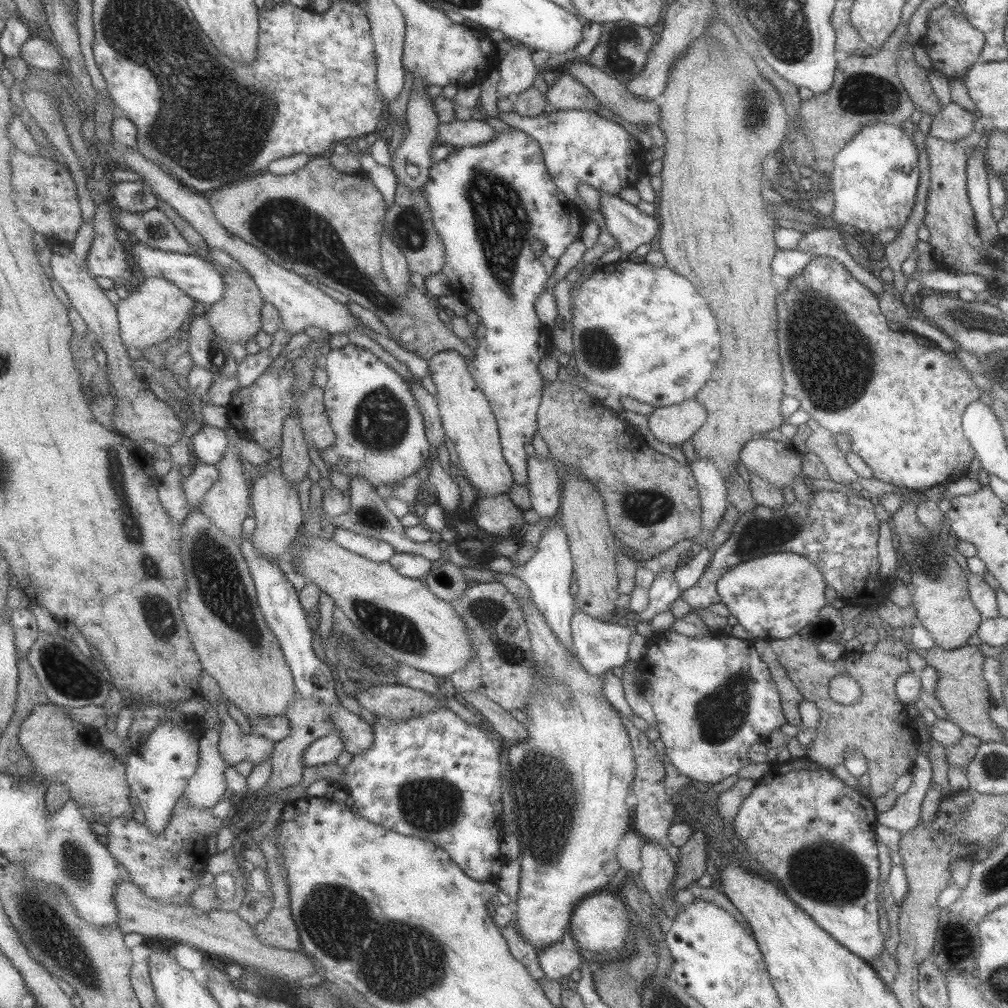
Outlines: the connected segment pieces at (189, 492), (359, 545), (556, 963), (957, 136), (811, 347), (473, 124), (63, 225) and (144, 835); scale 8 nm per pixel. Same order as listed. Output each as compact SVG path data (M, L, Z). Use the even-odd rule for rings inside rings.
M194 462L192 474L182 478L181 482L181 491L187 499L187 504L198 508L207 489L218 479L219 472L215 465Z
M335 530L331 540L337 546L341 546L341 548L345 548L345 550L361 555L373 562L388 561L396 553L395 549L387 542L357 534L352 530Z
M561 941L553 942L541 951L537 951L539 967L545 977L564 982L572 970L586 966L578 949L565 950Z
M949 102L933 116L928 134L933 138L956 142L973 131L973 114L963 106Z
M816 256L811 260L804 270L801 270L795 277L791 278L786 289L775 296L775 309L777 309L777 355L781 365L781 376L783 377L783 396L791 396L799 401L799 409L805 411L810 419L813 419L833 434L847 435L851 437L851 452L860 456L872 471L873 478L882 482L893 484L907 493L923 492L936 485L952 483L962 476L966 476L967 468L973 460L974 450L967 441L961 428L961 416L965 406L973 400L977 400L980 390L969 378L969 372L962 367L962 364L954 357L953 353L945 352L931 340L923 338L911 331L890 330L887 326L887 319L879 311L877 297L871 293L859 281L855 280L847 270L838 264L834 259Z
M475 116L469 120L456 119L451 123L437 124L436 145L453 145L454 147L479 146L495 138L495 130L485 120Z
M17 148L11 151L11 186L13 186L12 206L16 209L16 214L23 220L27 227L33 232L42 234L46 239L55 238L59 242L72 245L76 238L78 229L82 226L81 212L79 209L76 186L70 170L64 163L59 163L52 156L42 151L39 155L29 155Z
M181 794L175 804L171 819L167 822L167 826L163 828L161 834L153 834L147 828L147 822L137 822L133 818L115 817L107 822L107 851L111 856L115 857L119 864L123 865L129 873L129 881L135 883L149 899L159 901L161 903L171 903L183 905L186 904L186 899L197 887L197 878L201 877L203 872L210 869L211 866L207 863L209 853L207 851L207 838L212 831L220 830L223 823L221 820L213 818L211 810L206 809L197 811L187 805L184 794Z

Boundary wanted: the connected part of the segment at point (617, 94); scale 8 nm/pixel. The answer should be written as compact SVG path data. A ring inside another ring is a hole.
M581 59L564 64L562 71L571 73L575 80L593 94L595 100L612 113L631 124L648 127L659 122L657 100L639 99L627 91L622 82L609 77L600 68L595 68Z

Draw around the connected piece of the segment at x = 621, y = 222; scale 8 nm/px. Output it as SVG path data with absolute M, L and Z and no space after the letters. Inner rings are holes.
M600 192L599 212L605 219L607 233L618 243L623 256L642 244L648 244L658 235L660 225L652 216L640 212L618 196Z

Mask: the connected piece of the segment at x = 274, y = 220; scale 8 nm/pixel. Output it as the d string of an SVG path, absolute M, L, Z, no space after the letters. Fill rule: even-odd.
M317 155L310 156L302 168L295 169L290 174L258 172L244 181L221 186L220 189L207 193L206 197L212 216L224 230L259 248L274 264L313 283L319 282L341 292L347 296L348 302L355 302L361 308L370 310L387 328L391 339L403 349L426 361L443 350L458 352L465 362L473 361L473 349L469 349L465 342L455 336L437 317L437 297L432 296L427 290L422 293L411 282L407 282L407 293L399 296L389 288L380 264L380 236L386 205L382 195L366 175L361 172L352 175L338 172L329 165L328 158ZM405 328L415 333L415 338L409 343L400 341L401 331Z

